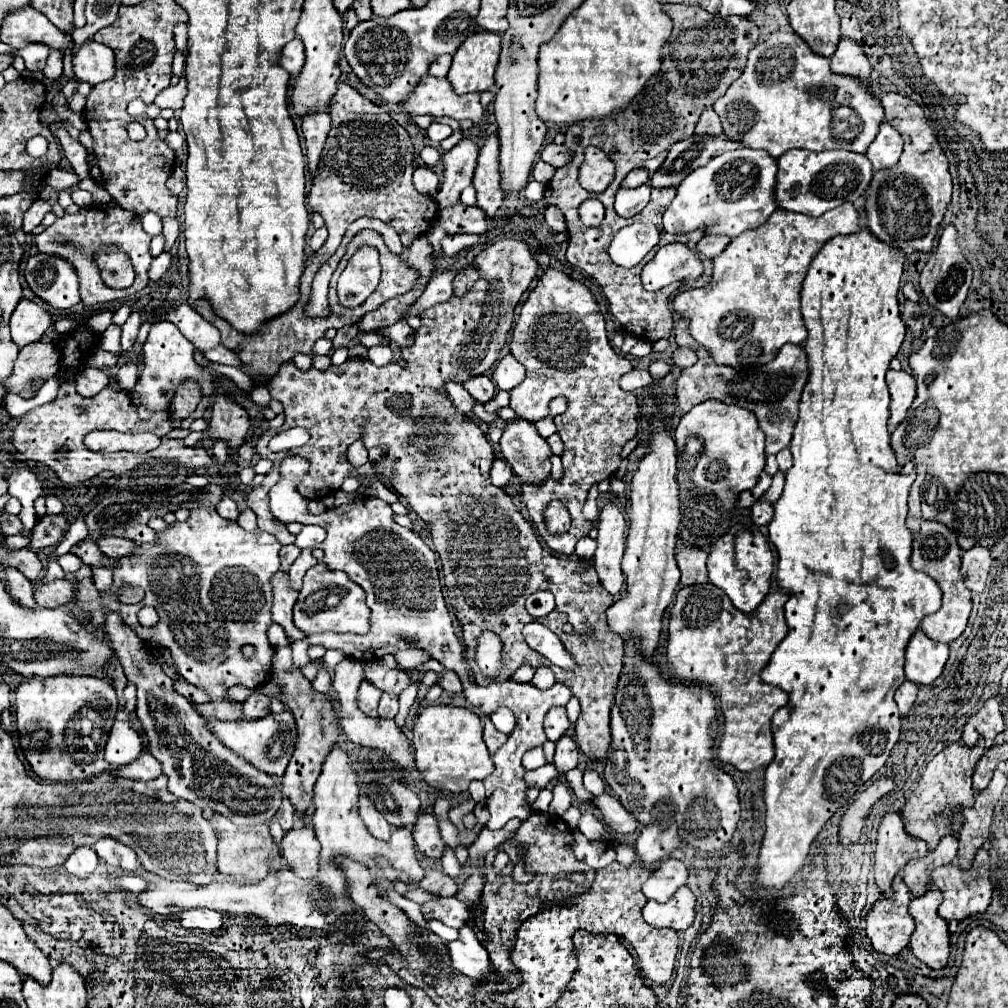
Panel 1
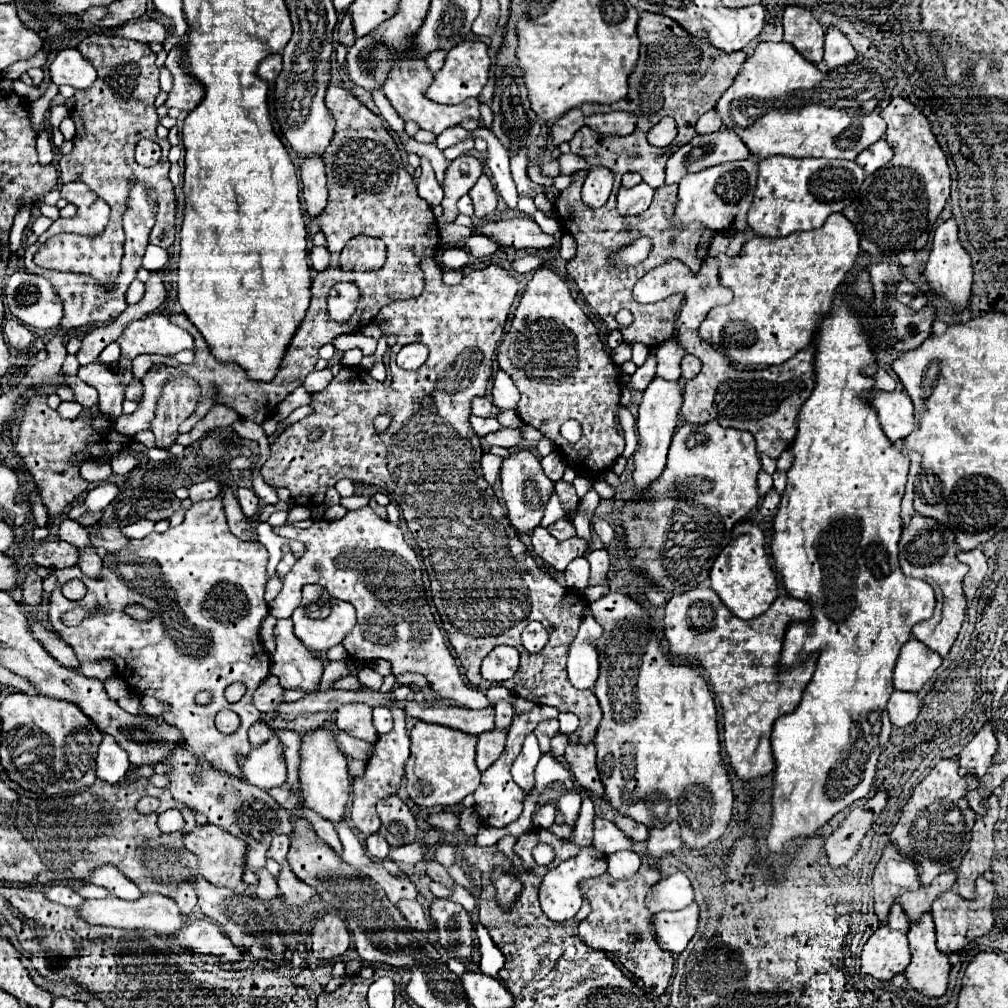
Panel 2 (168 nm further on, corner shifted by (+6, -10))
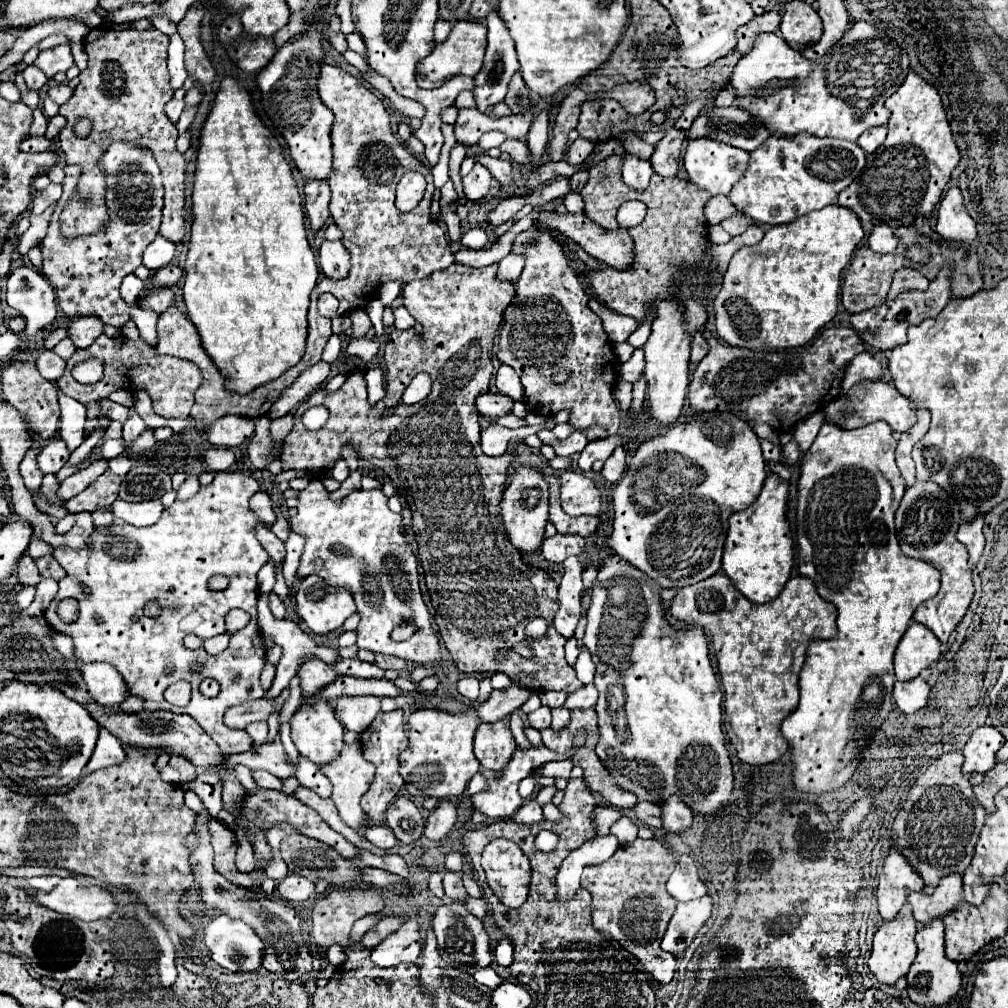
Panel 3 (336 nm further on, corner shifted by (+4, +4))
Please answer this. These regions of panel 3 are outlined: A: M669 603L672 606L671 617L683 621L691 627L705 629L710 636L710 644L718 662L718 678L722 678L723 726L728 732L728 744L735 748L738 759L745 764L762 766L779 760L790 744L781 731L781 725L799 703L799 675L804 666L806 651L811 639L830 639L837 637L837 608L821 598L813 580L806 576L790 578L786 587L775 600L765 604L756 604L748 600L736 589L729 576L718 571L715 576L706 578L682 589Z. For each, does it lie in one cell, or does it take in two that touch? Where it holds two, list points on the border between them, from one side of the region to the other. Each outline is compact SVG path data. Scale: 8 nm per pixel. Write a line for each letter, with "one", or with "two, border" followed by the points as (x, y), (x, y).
A: one

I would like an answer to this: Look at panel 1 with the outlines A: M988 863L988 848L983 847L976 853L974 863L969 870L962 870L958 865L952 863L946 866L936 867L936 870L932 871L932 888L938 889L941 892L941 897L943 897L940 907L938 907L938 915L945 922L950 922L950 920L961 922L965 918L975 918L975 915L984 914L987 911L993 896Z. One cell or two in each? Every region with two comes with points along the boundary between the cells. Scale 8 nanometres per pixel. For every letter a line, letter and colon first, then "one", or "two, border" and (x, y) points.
A: one

